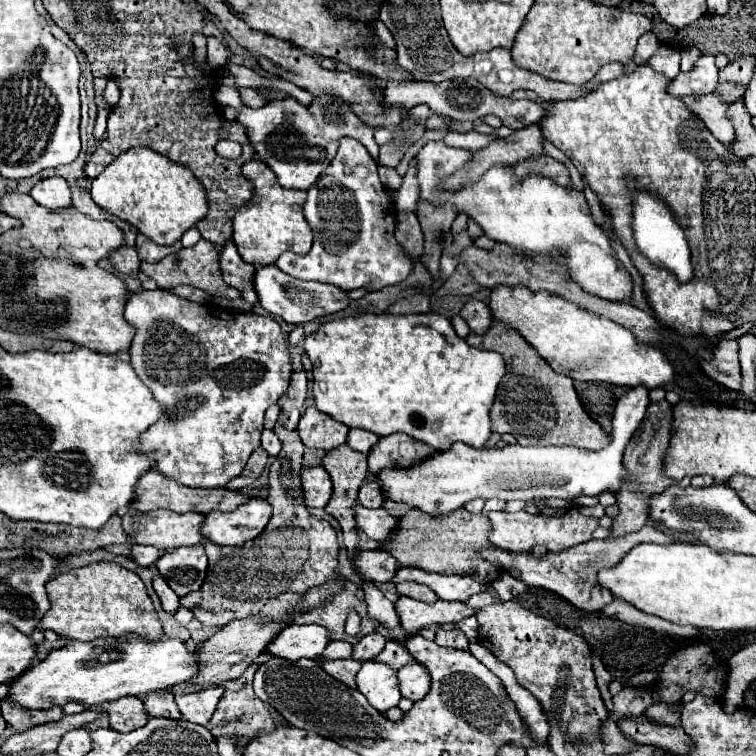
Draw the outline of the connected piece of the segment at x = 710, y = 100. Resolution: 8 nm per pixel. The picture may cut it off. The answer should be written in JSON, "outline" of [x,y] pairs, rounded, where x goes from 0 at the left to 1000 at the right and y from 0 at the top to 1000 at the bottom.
{"outline":[[[933,124],[933,127],[909,127],[903,130],[903,138],[930,159],[935,172],[959,193],[964,193],[972,185],[972,172],[967,167],[967,159],[959,153],[962,138],[951,135],[946,124]]]}

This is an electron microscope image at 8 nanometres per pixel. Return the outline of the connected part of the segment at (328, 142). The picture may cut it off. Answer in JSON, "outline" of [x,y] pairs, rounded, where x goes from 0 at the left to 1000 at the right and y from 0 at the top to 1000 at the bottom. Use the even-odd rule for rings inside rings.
{"outline":[[[290,114],[284,122],[284,132],[295,140],[311,140],[316,146],[313,161],[319,161],[327,169],[329,185],[353,220],[366,230],[366,238],[377,249],[393,249],[393,251],[409,251],[417,238],[427,230],[430,220],[440,212],[448,185],[454,180],[475,185],[493,209],[499,209],[501,193],[493,183],[493,169],[480,164],[472,151],[464,146],[462,135],[427,124],[419,127],[411,140],[396,138],[390,130],[374,130],[374,132],[358,132],[348,143],[335,146],[319,138],[316,119],[311,114]],[[311,122],[311,124],[303,124]]]}

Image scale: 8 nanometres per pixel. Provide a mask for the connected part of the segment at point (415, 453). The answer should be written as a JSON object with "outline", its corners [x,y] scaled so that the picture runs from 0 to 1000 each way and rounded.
{"outline":[[[517,574],[501,579],[488,598],[488,627],[496,630],[512,616],[546,616],[575,601],[575,595],[538,574]]]}

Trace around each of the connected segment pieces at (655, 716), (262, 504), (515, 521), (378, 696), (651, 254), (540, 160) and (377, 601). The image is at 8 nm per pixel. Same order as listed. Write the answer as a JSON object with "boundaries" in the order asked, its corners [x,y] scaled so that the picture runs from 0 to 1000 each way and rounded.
{"boundaries":[[[[866,931],[856,937],[853,950],[861,950],[861,955],[890,960],[890,958],[898,958],[901,939],[896,937],[896,931]]],[[[332,659],[308,677],[276,677],[266,706],[271,714],[298,722],[316,722],[340,712],[358,685],[358,667],[348,659]]],[[[753,672],[745,683],[702,683],[694,675],[689,677],[647,677],[647,688],[649,688],[649,706],[647,706],[647,717],[665,725],[665,728],[676,728],[676,730],[702,730],[702,725],[708,720],[718,720],[724,722],[726,730],[742,730],[747,725],[755,725],[761,720],[766,720],[766,714],[782,714],[782,706],[787,704],[790,685],[779,685],[771,683],[766,675]]],[[[496,873],[480,876],[480,884],[472,892],[472,910],[501,942],[525,934],[530,926],[525,886]]],[[[837,251],[837,262],[840,262],[837,310],[840,310],[843,328],[856,343],[861,344],[861,349],[888,354],[888,360],[893,360],[901,373],[914,370],[917,368],[917,352],[914,352],[914,336],[911,336],[909,315],[903,310],[903,302],[898,302],[898,296],[893,294],[888,278],[882,278],[882,272],[877,272],[874,267],[869,267],[869,262],[864,262],[861,257],[853,257],[851,251]]],[[[708,206],[702,212],[687,214],[681,222],[681,235],[694,235],[700,230],[716,230],[721,235],[729,235],[731,241],[737,241],[739,246],[755,246],[755,235],[753,235],[753,225],[747,222],[747,217],[737,214],[729,206]]],[[[480,767],[480,783],[483,783],[483,796],[485,796],[491,817],[501,820],[512,833],[517,833],[522,839],[522,847],[536,852],[536,836],[533,836],[533,831],[528,825],[528,817],[522,812],[520,796],[515,796],[507,788],[507,783],[488,767]]]]}

